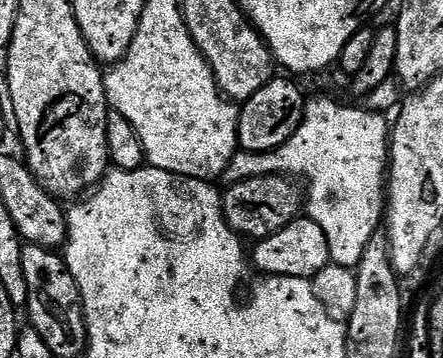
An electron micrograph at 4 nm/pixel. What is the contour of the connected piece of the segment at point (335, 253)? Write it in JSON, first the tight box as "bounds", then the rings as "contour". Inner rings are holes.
{"bounds":[223,99,389,269],"contour":[[[335,99],[306,100],[301,125],[279,147],[268,151],[236,151],[223,177],[228,184],[242,183],[249,177],[286,175],[307,182],[305,187],[306,218],[321,225],[329,240],[329,257],[332,264],[350,269],[358,267],[365,245],[377,234],[385,219],[385,184],[389,178],[389,119],[386,114],[368,111],[362,105],[346,107]]]}

